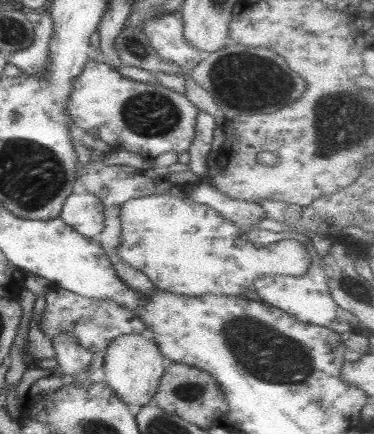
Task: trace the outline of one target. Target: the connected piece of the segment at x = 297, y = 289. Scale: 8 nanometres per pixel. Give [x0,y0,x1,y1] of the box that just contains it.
[253,244,358,335]

